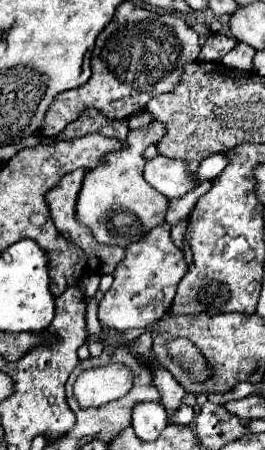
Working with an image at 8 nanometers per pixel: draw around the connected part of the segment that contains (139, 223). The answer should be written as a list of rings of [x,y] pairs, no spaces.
[[[153,120],[143,128],[129,130],[127,148],[119,152],[109,152],[105,158],[91,170],[87,170],[83,178],[83,188],[77,196],[77,220],[83,226],[89,226],[93,238],[101,244],[129,246],[139,240],[147,230],[165,222],[167,198],[161,198],[157,190],[153,190],[143,178],[143,150],[153,142],[159,142],[165,136],[165,126]]]

